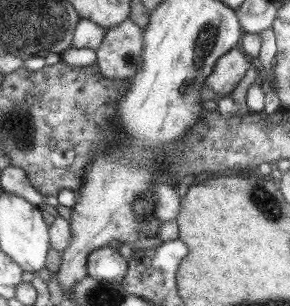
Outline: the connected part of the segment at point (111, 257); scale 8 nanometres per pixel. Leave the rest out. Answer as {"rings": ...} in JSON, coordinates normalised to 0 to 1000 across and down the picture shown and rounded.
{"rings":[[[372,801],[321,817],[293,859],[303,902],[345,922],[421,925],[441,882],[441,850]]]}

